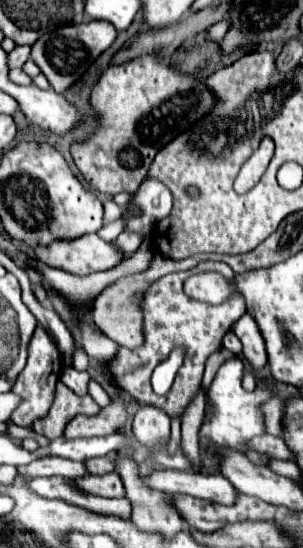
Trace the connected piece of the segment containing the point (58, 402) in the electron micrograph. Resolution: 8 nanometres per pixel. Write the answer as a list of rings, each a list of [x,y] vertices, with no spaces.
[[[61,381],[55,387],[55,397],[51,403],[51,409],[47,417],[39,417],[33,421],[33,431],[39,435],[45,435],[47,439],[57,439],[65,425],[75,415],[87,415],[93,417],[101,411],[101,407],[89,397],[77,397],[69,387],[65,387]]]

